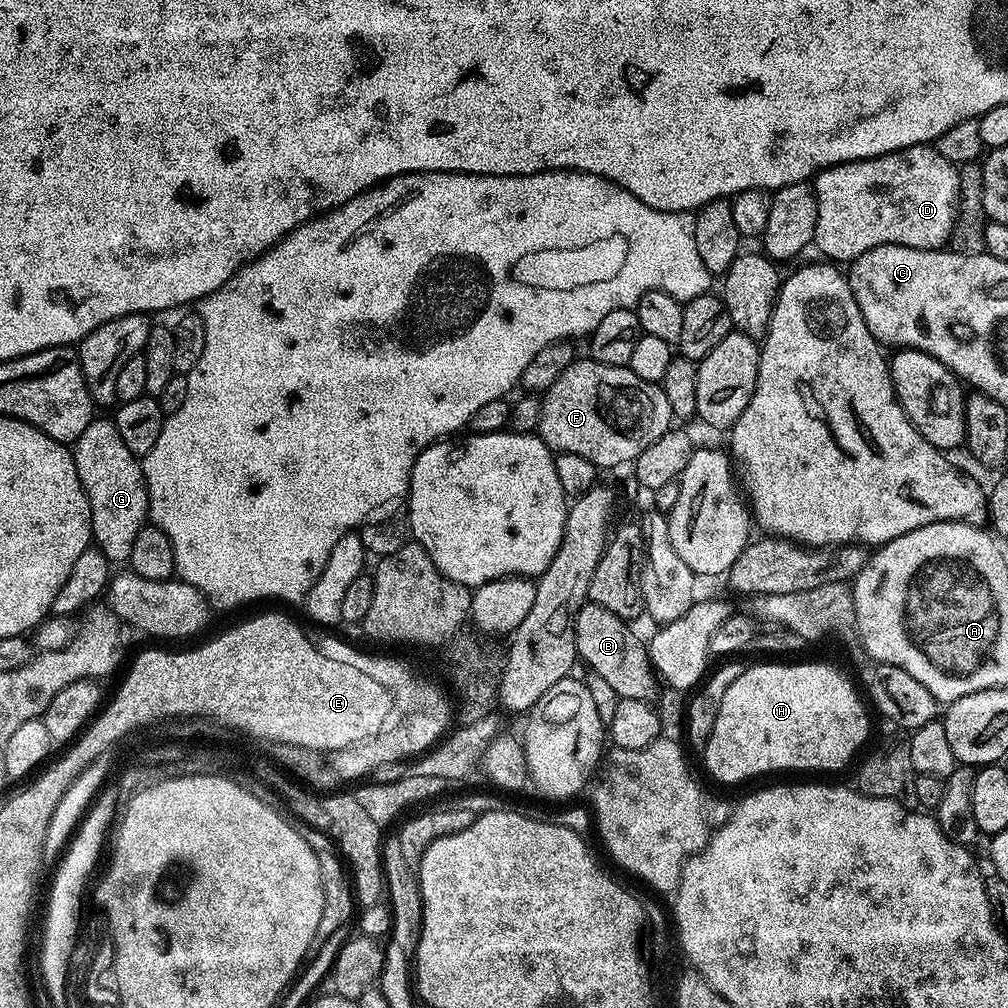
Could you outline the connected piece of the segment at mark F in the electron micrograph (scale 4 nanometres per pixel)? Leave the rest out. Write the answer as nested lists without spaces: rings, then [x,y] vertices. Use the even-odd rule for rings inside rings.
[[[591,358],[583,359],[572,361],[566,370],[562,370],[562,378],[558,378],[558,382],[554,382],[554,386],[543,393],[538,435],[553,453],[578,454],[600,470],[616,468],[619,464],[631,465],[638,454],[650,446],[650,442],[658,442],[658,438],[662,438],[662,434],[673,427],[670,402],[666,402],[666,394],[660,384],[651,384],[638,378],[638,374],[626,366],[619,368]]]

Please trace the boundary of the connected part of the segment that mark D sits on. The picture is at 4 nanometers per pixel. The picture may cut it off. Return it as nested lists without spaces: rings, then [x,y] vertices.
[[[927,144],[899,148],[897,152],[869,160],[834,164],[817,172],[814,177],[814,191],[818,202],[814,248],[824,255],[821,257],[832,262],[855,262],[862,254],[866,254],[866,250],[877,248],[880,244],[901,244],[927,252],[943,249],[949,243],[961,189],[957,165],[942,158],[935,146]]]

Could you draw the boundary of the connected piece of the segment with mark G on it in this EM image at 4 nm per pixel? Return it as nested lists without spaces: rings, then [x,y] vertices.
[[[93,419],[93,422],[73,443],[75,470],[90,502],[91,532],[95,547],[109,563],[125,563],[138,530],[148,520],[148,485],[139,457],[127,450],[111,420]]]

